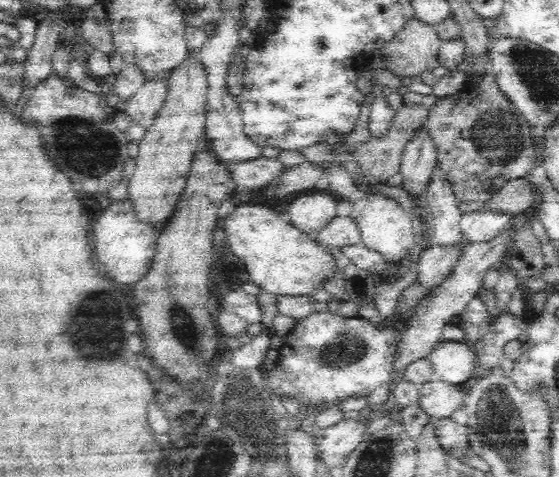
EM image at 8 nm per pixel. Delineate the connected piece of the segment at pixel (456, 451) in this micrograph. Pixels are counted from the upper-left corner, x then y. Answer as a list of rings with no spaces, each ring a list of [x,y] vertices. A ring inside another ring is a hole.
[[[447,417],[435,420],[435,435],[441,444],[443,451],[458,459],[472,451],[469,448],[471,443],[467,438],[466,426],[459,425],[453,418]]]

